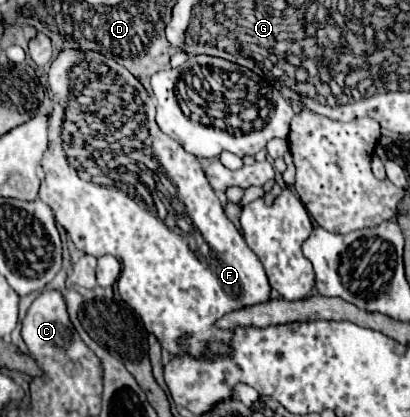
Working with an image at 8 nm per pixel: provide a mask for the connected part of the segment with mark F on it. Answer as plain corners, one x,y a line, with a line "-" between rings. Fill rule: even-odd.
61,51
51,63
49,85
55,95
55,111
49,119
49,149
43,157
45,177
41,181
41,199
53,209
57,223
65,227
75,247
83,253
93,257
111,253
121,261
117,291
141,315
145,329
159,339
167,353
201,359
207,357
211,341
231,347
233,331
219,331
215,321
239,307
269,301
271,285
259,257
247,247
239,229
225,217
221,201
209,181
205,181
197,157
157,127
155,103
145,87
123,65
99,55
99,51
-
103,109
141,109
145,117
141,125
143,135
133,133
133,141
123,133
117,135
113,125
107,127
107,115
101,115
-
143,199
153,203
153,209
141,207
139,201

